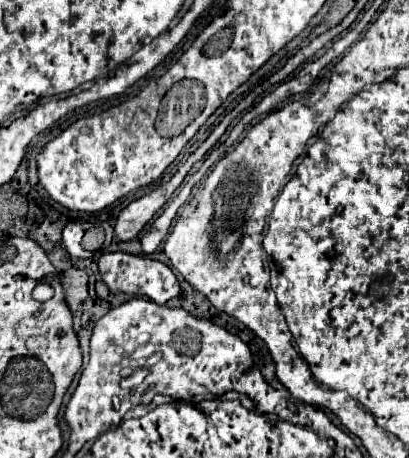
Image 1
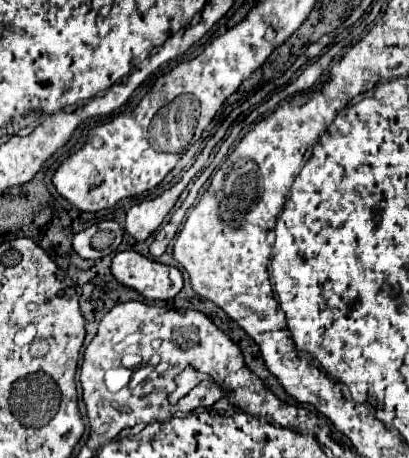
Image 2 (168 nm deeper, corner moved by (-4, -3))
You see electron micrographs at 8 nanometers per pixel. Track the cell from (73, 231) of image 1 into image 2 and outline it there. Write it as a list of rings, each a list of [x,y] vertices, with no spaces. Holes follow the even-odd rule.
[[[97,224],[95,226],[91,226],[91,228],[85,228],[83,232],[79,232],[79,234],[75,234],[75,238],[73,238],[73,248],[75,248],[75,252],[81,256],[81,258],[101,258],[105,252],[101,252],[101,250],[95,250],[93,246],[91,246],[91,238],[93,238],[93,234],[97,232]]]

